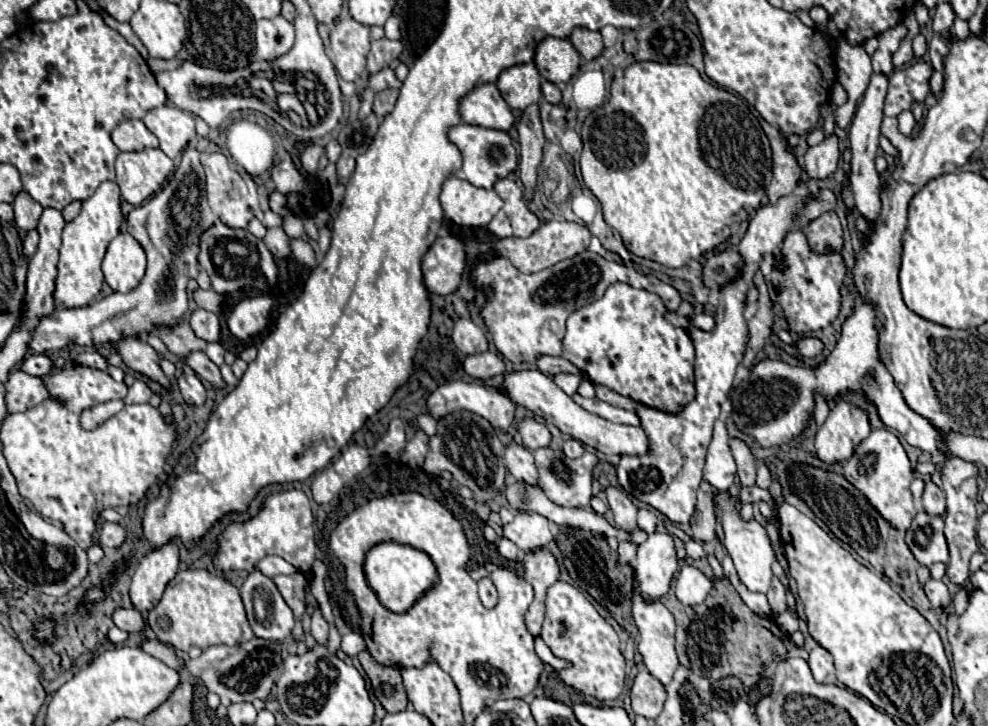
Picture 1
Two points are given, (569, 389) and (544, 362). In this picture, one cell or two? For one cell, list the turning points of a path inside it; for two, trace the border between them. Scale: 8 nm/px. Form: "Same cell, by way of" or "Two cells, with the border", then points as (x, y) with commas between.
Two cells, with the border (552, 376), (556, 375), (556, 373), (568, 372), (581, 375), (583, 377), (583, 380)

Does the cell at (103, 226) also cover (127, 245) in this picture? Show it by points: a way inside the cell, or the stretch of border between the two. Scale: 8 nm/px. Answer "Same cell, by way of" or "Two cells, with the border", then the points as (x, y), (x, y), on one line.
Two cells, with the border (105, 282), (104, 272), (102, 271), (101, 264), (104, 260), (110, 241), (112, 241), (112, 239), (114, 239), (116, 235), (119, 235), (121, 233)

